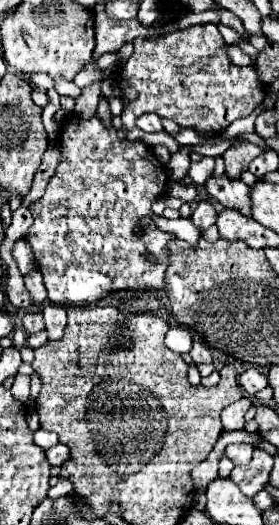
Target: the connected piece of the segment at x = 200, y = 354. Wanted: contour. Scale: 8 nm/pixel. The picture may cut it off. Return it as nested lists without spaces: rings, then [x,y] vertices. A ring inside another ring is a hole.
[[[198,341],[192,343],[190,357],[192,357],[192,361],[194,361],[196,365],[200,365],[200,363],[212,363],[212,353],[210,353],[210,349],[208,349],[206,345],[198,343]]]

